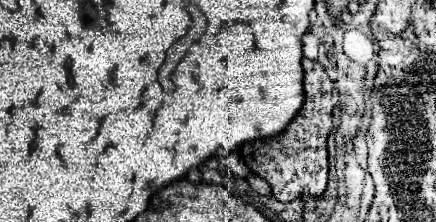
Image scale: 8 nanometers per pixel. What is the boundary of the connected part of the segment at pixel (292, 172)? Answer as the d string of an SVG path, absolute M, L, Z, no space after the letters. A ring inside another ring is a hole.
M302 58L302 68L304 68L304 90L306 98L296 114L296 118L286 126L284 132L272 138L260 138L254 142L248 142L242 146L242 158L248 164L252 172L256 172L260 178L264 178L272 186L272 194L280 202L292 202L300 196L320 196L326 190L328 176L322 176L318 170L318 158L322 172L328 172L328 148L326 140L332 132L332 92L334 92L334 82L328 78L324 66L316 60ZM320 144L320 150L318 150ZM300 158L300 164L298 164Z

